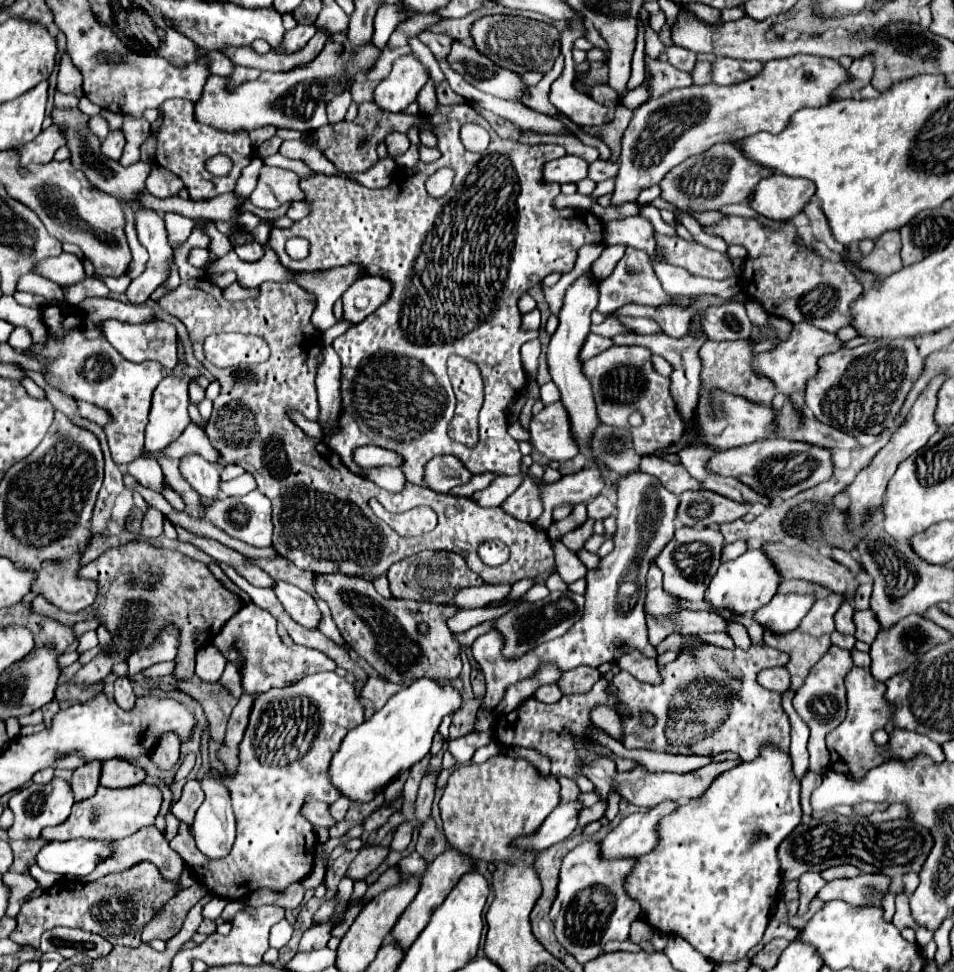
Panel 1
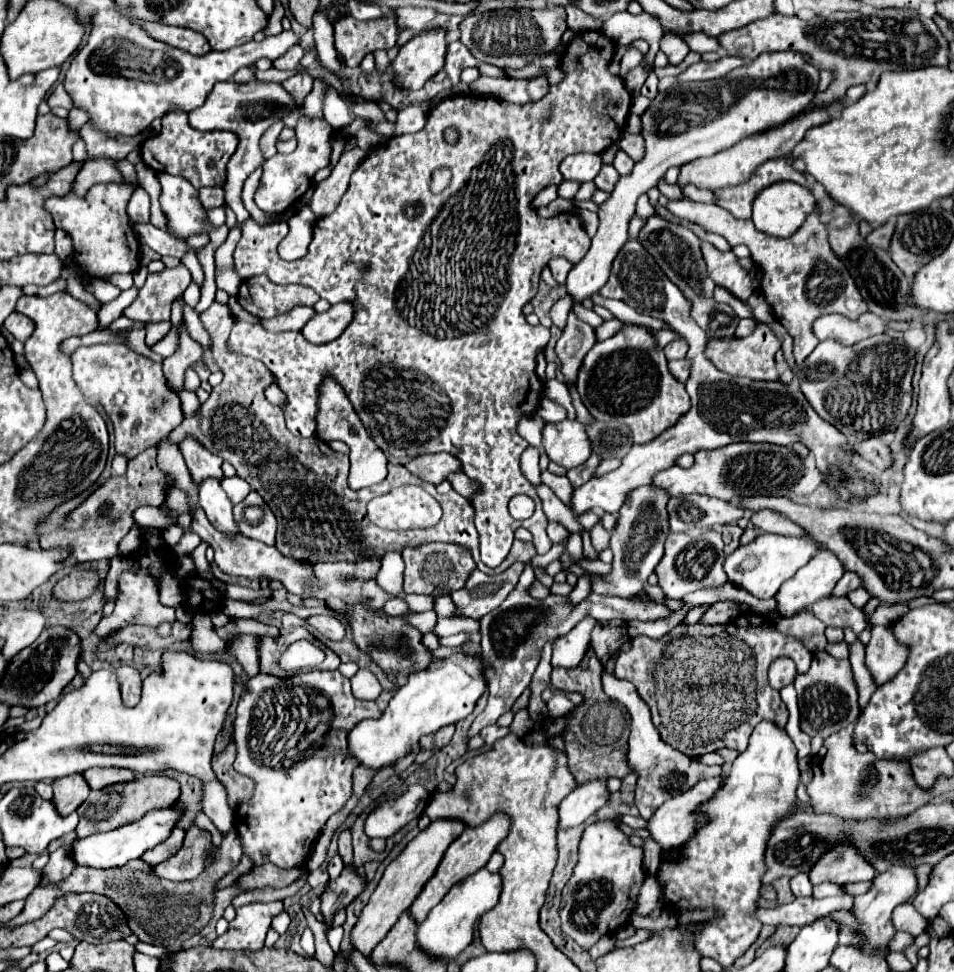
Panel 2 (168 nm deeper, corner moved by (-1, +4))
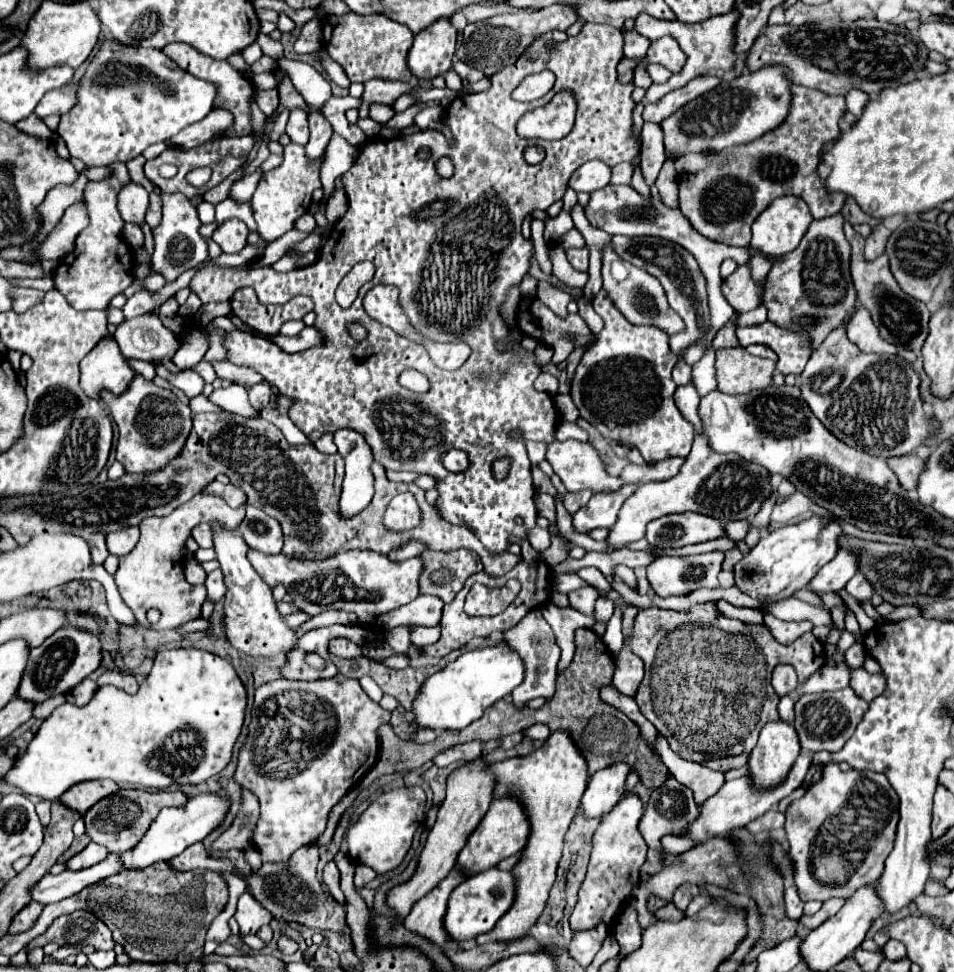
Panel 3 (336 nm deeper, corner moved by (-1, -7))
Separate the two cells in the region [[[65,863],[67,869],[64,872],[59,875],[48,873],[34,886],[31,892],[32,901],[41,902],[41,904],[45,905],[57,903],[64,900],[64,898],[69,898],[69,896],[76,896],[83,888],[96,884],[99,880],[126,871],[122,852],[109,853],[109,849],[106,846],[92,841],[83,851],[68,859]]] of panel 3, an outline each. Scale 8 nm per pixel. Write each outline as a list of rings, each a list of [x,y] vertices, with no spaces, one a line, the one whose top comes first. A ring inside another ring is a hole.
[[[91,841],[83,851],[65,861],[66,867],[68,870],[83,870],[85,868],[90,868],[90,866],[94,866],[94,864],[101,863],[105,860],[108,854],[109,849],[106,848],[106,846]]]
[[[122,852],[109,853],[105,860],[90,868],[83,870],[68,870],[67,868],[59,875],[46,874],[32,889],[32,901],[45,905],[57,903],[69,896],[76,896],[83,888],[96,884],[99,880],[124,871],[126,867]]]

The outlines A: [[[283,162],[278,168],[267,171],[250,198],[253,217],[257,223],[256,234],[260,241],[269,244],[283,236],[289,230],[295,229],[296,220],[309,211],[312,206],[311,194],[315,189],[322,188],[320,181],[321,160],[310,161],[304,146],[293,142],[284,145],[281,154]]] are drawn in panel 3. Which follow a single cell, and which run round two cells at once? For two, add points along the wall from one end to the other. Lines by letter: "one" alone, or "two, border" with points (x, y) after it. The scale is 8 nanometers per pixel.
A: one

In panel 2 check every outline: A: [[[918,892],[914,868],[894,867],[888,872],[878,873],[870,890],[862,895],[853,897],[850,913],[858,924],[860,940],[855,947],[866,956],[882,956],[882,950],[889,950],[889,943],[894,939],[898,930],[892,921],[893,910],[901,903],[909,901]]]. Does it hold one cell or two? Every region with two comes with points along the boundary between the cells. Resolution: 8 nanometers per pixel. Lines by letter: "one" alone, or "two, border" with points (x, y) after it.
A: one

